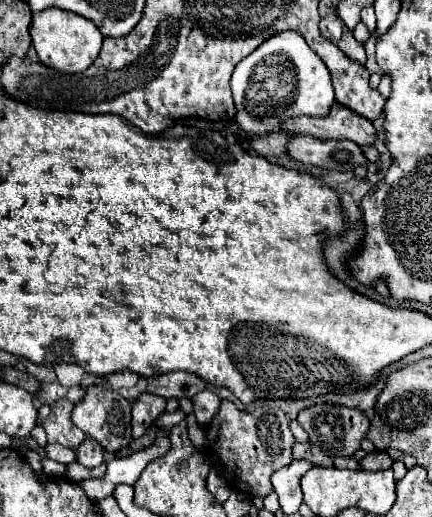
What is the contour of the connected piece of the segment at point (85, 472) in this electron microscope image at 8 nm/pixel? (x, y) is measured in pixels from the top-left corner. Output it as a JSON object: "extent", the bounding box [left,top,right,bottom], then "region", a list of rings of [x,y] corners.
{"extent":[66,462,106,482],"region":[[[74,462],[66,468],[66,472],[72,482],[80,482],[84,478],[102,478],[106,474],[106,464],[100,464],[98,468],[82,468],[78,462]]]}

